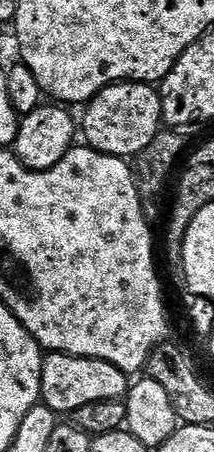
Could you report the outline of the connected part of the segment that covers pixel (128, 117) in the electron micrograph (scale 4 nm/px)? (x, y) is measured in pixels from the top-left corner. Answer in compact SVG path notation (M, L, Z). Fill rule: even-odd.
M119 82L117 86L102 91L85 107L86 119L80 122L84 138L86 134L90 141L87 142L89 149L127 160L147 150L158 139L164 126L162 98L154 90L157 89L153 85L144 82Z

